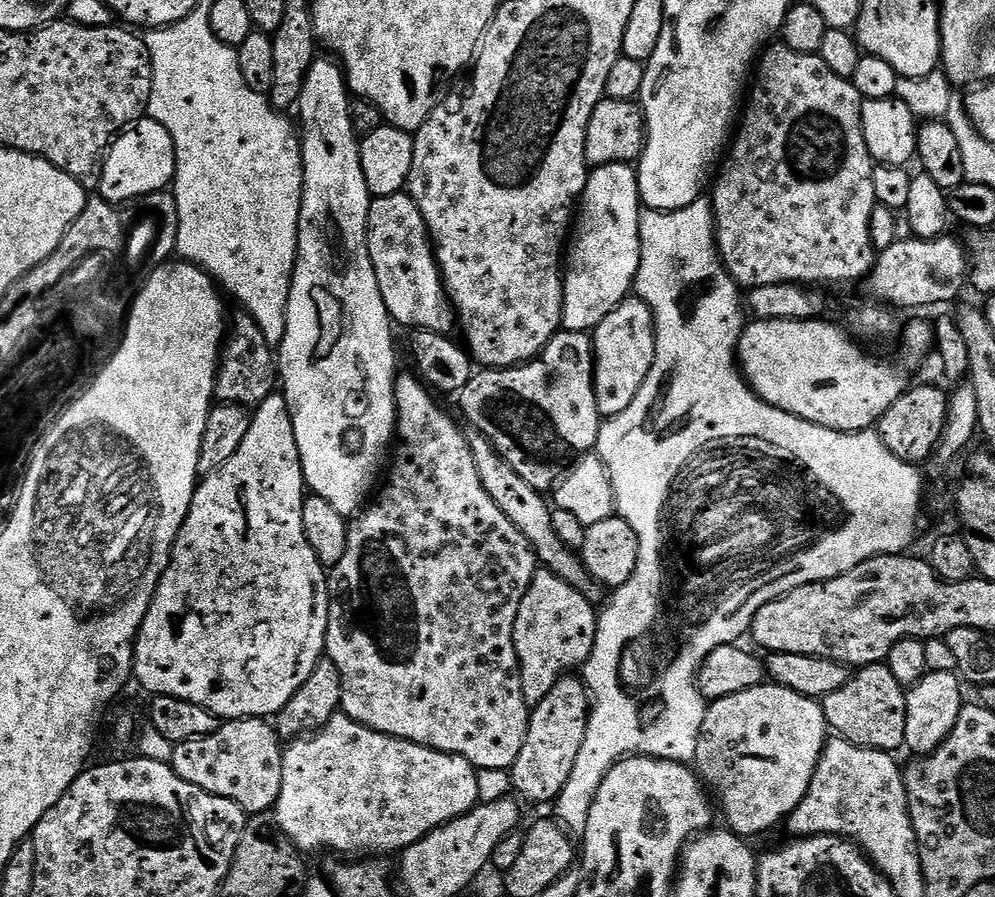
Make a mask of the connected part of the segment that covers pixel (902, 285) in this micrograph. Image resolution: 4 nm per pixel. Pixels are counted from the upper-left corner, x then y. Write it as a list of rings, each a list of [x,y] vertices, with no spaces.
[[[951,234],[932,240],[896,240],[875,257],[866,285],[872,291],[873,301],[883,302],[893,309],[928,308],[931,304],[950,303],[963,290],[964,284],[966,288],[969,267],[965,245],[961,241],[959,244]]]

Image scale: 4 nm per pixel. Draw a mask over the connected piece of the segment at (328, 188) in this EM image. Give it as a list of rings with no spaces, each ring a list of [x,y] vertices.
[[[317,58],[313,60],[310,70],[304,79],[302,94],[298,101],[300,108],[300,124],[298,120],[298,135],[300,137],[300,156],[304,159],[304,189],[300,199],[300,217],[298,218],[298,250],[296,251],[296,269],[292,275],[292,289],[288,299],[286,314],[286,334],[278,349],[278,384],[290,410],[290,418],[294,422],[294,438],[298,442],[300,465],[304,471],[304,483],[310,489],[311,495],[326,498],[338,514],[352,518],[365,507],[372,483],[380,472],[380,463],[384,455],[389,455],[390,445],[394,440],[396,428],[396,344],[392,341],[394,321],[388,315],[386,302],[382,302],[382,290],[378,290],[378,278],[374,278],[374,266],[368,253],[368,215],[374,199],[366,186],[366,176],[362,174],[360,158],[360,140],[354,126],[350,122],[350,93],[348,82],[344,79],[343,67],[335,59]]]

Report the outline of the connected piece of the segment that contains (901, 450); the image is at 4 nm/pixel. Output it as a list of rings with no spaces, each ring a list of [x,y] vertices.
[[[932,384],[909,387],[898,398],[898,402],[894,402],[894,406],[890,406],[890,410],[886,410],[886,414],[882,414],[880,421],[874,425],[874,430],[882,438],[886,450],[890,450],[890,454],[902,458],[902,462],[907,464],[920,466],[923,465],[923,460],[931,461],[936,445],[942,438],[942,430],[946,426],[948,398],[947,391],[943,392]]]

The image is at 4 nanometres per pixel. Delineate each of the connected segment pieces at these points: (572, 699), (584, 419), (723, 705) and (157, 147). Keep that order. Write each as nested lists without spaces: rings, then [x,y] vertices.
[[[576,674],[562,677],[550,694],[529,711],[526,742],[522,742],[522,750],[510,769],[515,795],[521,801],[544,804],[547,800],[548,803],[555,801],[559,796],[570,779],[570,770],[574,770],[578,750],[582,750],[589,711],[590,693],[583,679]]]
[[[561,330],[557,332],[556,335],[553,336],[552,341],[541,350],[540,355],[533,358],[533,360],[529,360],[527,364],[518,364],[514,368],[480,370],[473,374],[470,378],[470,382],[466,382],[464,389],[458,393],[460,408],[464,411],[465,418],[472,423],[471,427],[475,429],[475,431],[481,432],[494,446],[494,450],[498,450],[498,454],[502,454],[502,458],[506,458],[506,462],[510,462],[510,467],[518,474],[518,478],[522,478],[522,482],[526,482],[526,486],[534,486],[536,492],[548,494],[560,483],[561,476],[563,476],[581,456],[591,453],[598,442],[602,417],[598,410],[596,395],[594,394],[594,382],[592,381],[593,367],[591,335],[587,332],[566,332]]]
[[[765,682],[756,688],[742,690],[742,694],[730,694],[707,705],[702,734],[698,734],[694,768],[718,808],[720,803],[724,820],[728,823],[725,825],[737,836],[749,838],[774,827],[779,820],[780,823],[787,821],[798,802],[806,798],[806,790],[814,778],[814,770],[829,736],[823,707],[813,697],[803,696],[780,684]]]
[[[144,116],[117,136],[105,153],[97,191],[108,204],[121,206],[124,202],[165,191],[175,177],[176,151],[170,132],[151,116]]]

